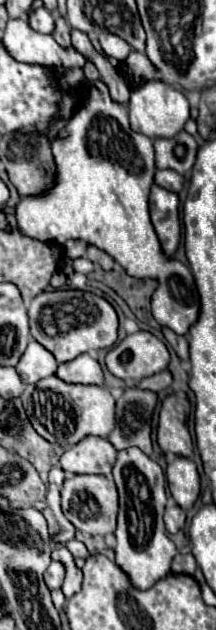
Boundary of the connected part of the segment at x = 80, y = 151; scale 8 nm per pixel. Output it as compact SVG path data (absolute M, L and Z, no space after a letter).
M88 81L86 93L88 95L84 99L84 109L74 113L74 117L66 123L66 129L62 129L62 133L58 133L58 137L52 143L52 153L58 167L56 185L42 195L22 197L16 207L16 219L20 231L48 245L62 245L68 239L86 241L88 245L96 245L98 249L112 255L114 261L118 261L128 271L128 275L156 279L158 289L152 295L154 319L162 327L172 329L176 335L186 335L188 329L198 321L200 297L194 285L192 271L184 263L170 259L162 253L160 241L150 223L148 193L150 193L150 185L154 183L154 171L156 171L152 139L142 133L134 133L130 129L126 105L112 101L108 87L102 81Z

